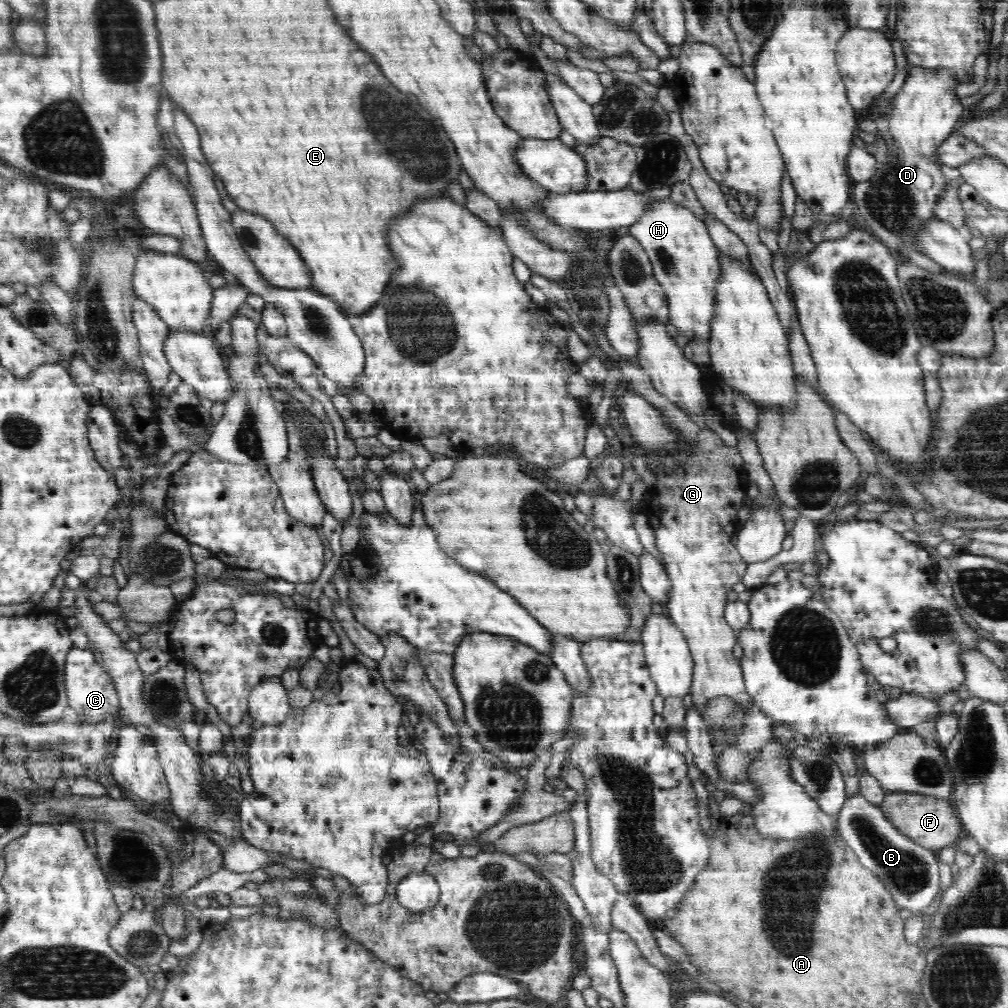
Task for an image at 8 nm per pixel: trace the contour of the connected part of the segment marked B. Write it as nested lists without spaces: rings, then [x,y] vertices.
[[[860,793],[844,801],[837,817],[839,834],[855,852],[862,866],[880,877],[900,909],[923,912],[934,908],[937,896],[941,893],[938,872],[940,860],[936,850],[924,848],[904,836],[884,816],[878,805],[872,804]]]

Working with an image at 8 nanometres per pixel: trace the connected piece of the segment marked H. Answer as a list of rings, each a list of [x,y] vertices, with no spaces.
[[[669,198],[654,201],[647,211],[629,226],[628,235],[636,238],[647,252],[653,266],[653,275],[662,285],[670,309],[670,324],[677,332],[684,332],[689,340],[693,336],[709,340],[711,333],[711,318],[715,307],[715,286],[720,278],[719,250],[708,235],[707,226],[691,210],[672,202]]]

